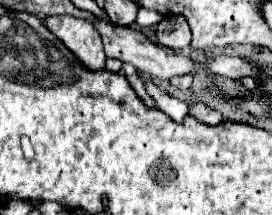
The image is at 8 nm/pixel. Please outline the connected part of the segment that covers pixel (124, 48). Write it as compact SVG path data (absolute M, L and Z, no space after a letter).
M100 16L94 18L92 26L100 32L108 58L118 58L122 62L128 62L128 64L136 66L140 72L146 72L146 74L152 74L152 76L158 76L158 78L172 78L172 76L194 72L194 62L190 58L154 44L142 32L134 32L134 30L130 30L126 26L112 26L104 18L100 18Z

